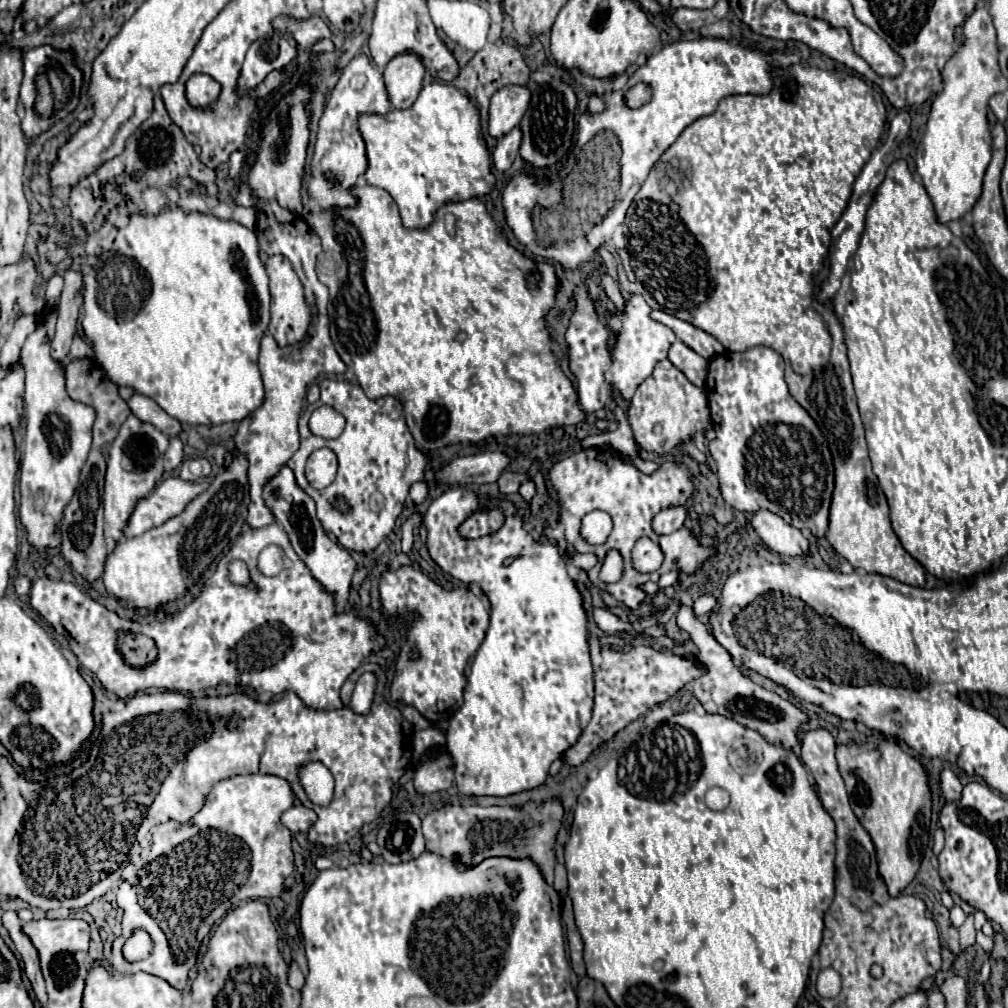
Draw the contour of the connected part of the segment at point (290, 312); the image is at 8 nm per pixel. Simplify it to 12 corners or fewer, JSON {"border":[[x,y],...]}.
{"border":[[282,254],[266,260],[272,320],[280,346],[310,326],[302,284]]}

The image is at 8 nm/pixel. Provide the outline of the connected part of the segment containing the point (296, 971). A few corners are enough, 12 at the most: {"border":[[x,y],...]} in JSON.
{"border":[[294,960],[288,968],[288,984],[296,990],[304,986],[304,974]]}

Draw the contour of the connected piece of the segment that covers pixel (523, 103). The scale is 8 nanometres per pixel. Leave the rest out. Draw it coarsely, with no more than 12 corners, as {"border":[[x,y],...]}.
{"border":[[500,88],[488,108],[488,134],[500,140],[528,108],[530,90]]}

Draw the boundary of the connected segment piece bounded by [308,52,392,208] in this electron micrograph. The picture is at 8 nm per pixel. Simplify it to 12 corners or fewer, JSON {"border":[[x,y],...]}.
{"border":[[358,54],[320,118],[308,192],[354,206],[366,170],[362,112],[392,108],[382,70]]}

